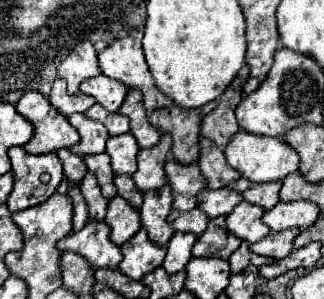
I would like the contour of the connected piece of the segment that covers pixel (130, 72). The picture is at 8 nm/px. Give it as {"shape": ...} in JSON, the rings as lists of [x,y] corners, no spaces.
{"shape":[[[132,31],[108,45],[98,55],[98,65],[106,77],[118,79],[130,89],[142,91],[144,107],[148,113],[172,105],[172,101],[156,89],[154,79],[148,71],[142,53],[142,31]]]}

